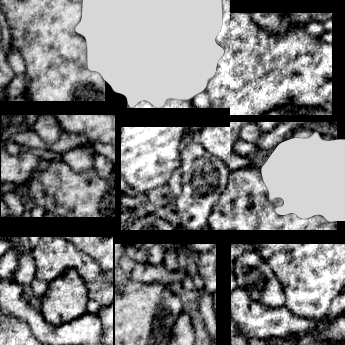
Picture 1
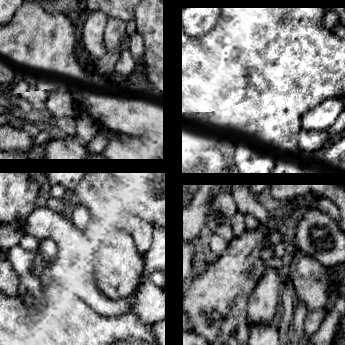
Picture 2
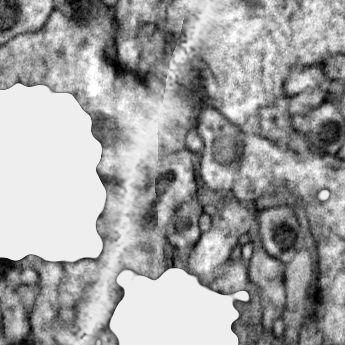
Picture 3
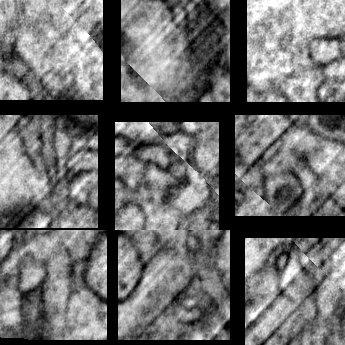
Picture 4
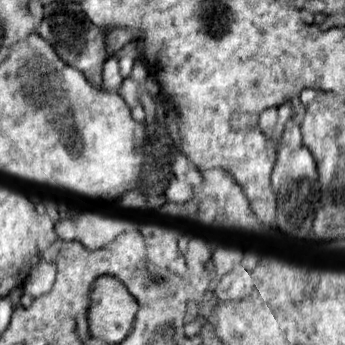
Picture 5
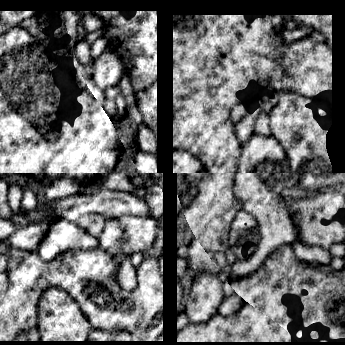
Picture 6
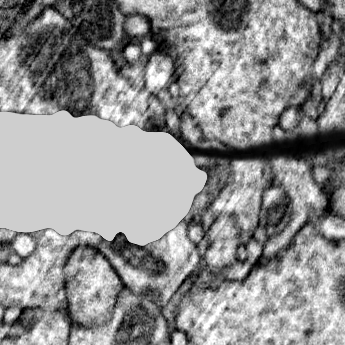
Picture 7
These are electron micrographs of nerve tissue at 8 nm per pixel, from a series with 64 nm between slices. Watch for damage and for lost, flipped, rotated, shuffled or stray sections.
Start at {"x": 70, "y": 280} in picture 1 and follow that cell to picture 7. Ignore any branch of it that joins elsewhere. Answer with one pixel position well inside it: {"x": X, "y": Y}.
{"x": 92, "y": 286}

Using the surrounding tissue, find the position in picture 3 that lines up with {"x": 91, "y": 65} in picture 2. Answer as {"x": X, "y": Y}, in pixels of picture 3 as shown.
{"x": 123, "y": 67}

